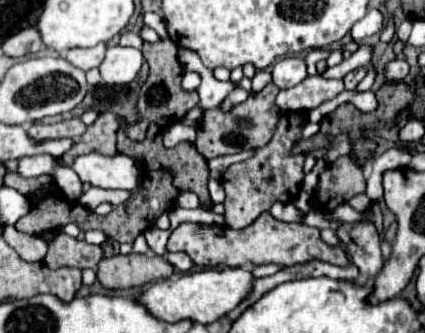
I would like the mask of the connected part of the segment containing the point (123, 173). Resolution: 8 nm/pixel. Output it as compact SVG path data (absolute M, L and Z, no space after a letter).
M89 153L75 159L73 169L83 183L91 183L93 187L105 189L135 191L143 177L141 165L135 159L121 153L115 157Z

